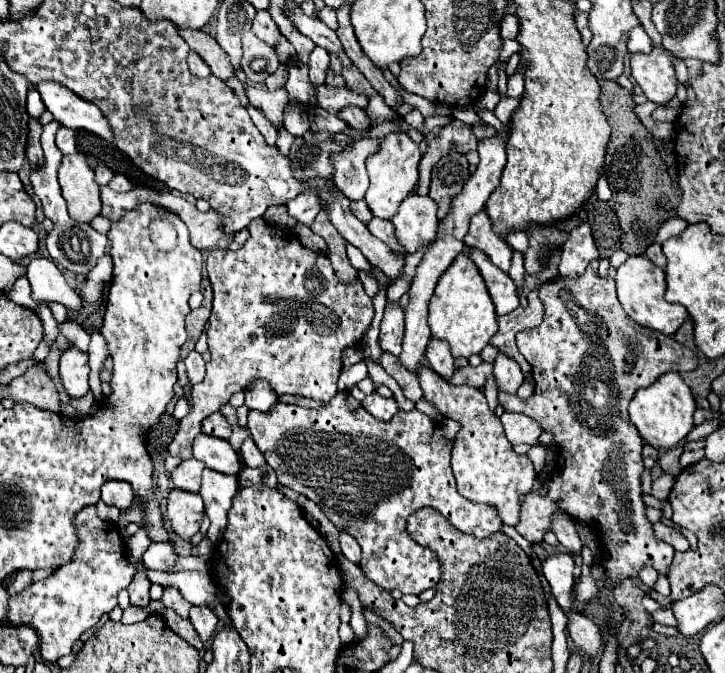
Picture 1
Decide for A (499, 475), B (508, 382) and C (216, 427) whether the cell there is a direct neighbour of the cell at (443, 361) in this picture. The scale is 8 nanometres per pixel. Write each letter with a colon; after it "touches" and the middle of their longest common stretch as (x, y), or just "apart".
A: touches (438, 373)
B: apart
C: apart

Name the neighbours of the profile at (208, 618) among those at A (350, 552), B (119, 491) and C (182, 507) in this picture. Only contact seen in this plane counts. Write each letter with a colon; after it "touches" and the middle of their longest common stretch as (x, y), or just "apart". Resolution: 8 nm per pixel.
A: apart
B: apart
C: apart

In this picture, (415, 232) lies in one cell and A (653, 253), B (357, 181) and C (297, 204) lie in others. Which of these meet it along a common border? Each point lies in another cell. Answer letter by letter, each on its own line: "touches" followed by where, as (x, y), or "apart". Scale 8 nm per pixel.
A: apart
B: apart
C: apart

